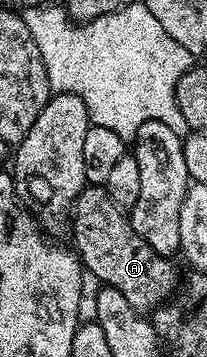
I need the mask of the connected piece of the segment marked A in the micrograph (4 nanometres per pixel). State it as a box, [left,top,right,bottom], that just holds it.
[72,184,180,312]

